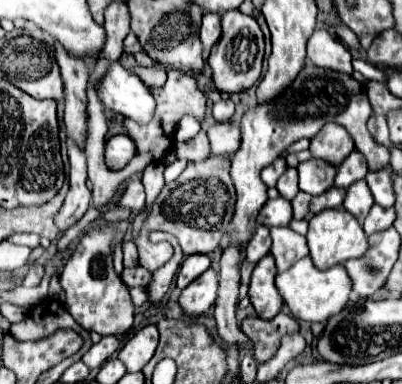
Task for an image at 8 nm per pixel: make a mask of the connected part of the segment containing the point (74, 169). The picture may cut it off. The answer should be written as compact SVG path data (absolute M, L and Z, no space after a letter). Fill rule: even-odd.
M67 137L67 151L69 151L69 161L71 161L71 171L69 171L69 193L67 199L61 207L61 211L55 217L57 227L61 233L75 225L85 211L89 209L91 203L91 191L87 189L87 157L83 147L79 147L71 137Z

